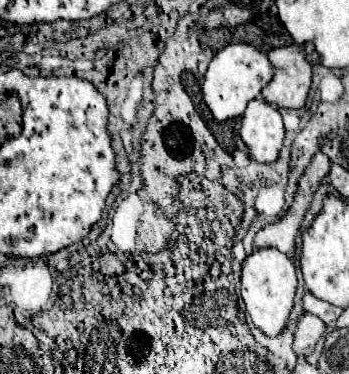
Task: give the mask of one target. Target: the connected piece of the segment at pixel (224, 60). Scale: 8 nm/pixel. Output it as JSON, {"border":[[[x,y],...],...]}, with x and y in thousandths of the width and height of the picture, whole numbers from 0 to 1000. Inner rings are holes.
{"border":[[[699,112],[653,118],[636,134],[625,134],[596,171],[596,187],[579,219],[585,273],[625,326],[682,316],[705,294],[705,278],[745,257],[745,241],[779,214],[779,198],[785,198],[785,182],[762,144],[751,144],[745,134]]]}

